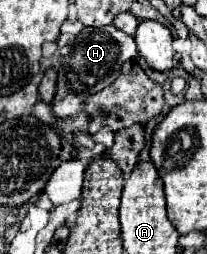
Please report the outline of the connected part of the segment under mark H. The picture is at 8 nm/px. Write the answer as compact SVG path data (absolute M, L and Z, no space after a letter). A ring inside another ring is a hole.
M115 25L107 27L85 27L73 41L67 55L63 55L63 63L59 67L59 79L57 79L57 93L53 99L53 113L57 119L73 117L85 97L109 87L117 73L121 71L121 65L129 59L137 57L137 45L135 39L127 33L119 31Z

